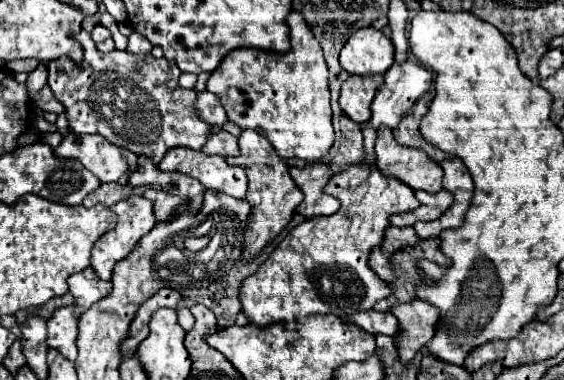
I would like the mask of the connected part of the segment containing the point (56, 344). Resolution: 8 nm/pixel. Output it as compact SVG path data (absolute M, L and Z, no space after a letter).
M73 306L57 308L55 314L47 320L47 346L59 350L67 360L75 362L77 348L77 320L73 316Z

